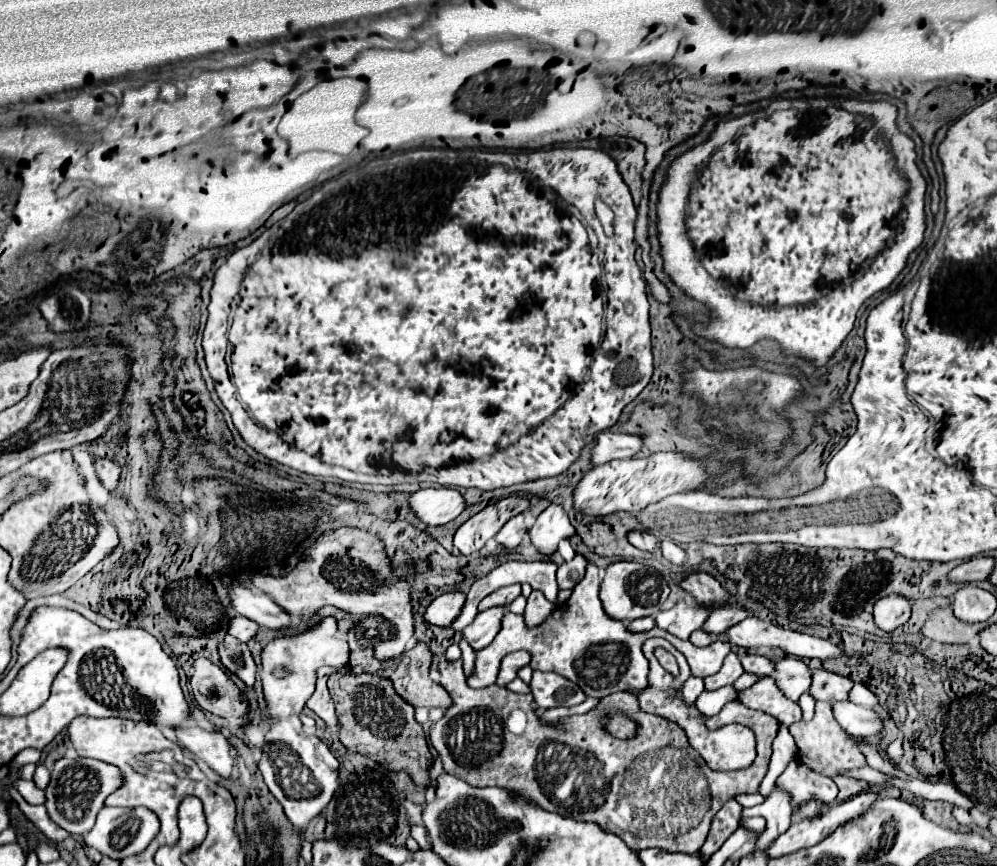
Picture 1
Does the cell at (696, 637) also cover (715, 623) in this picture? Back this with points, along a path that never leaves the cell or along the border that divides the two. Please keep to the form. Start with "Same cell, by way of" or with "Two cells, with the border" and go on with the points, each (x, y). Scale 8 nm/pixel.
Two cells, with the border (702, 628), (706, 633), (719, 634), (722, 636)

